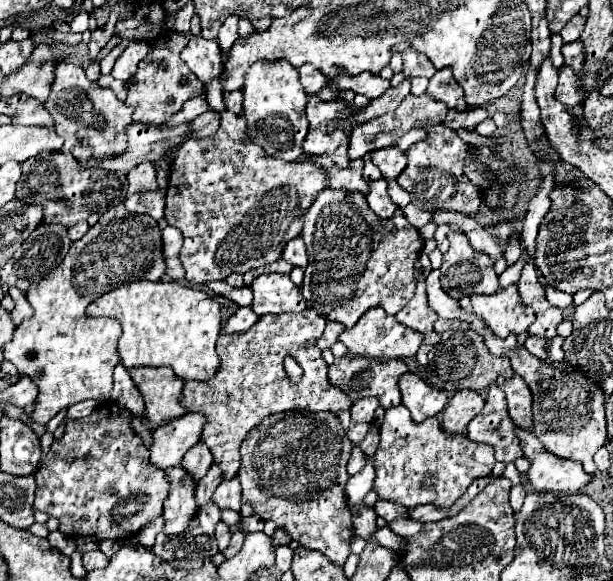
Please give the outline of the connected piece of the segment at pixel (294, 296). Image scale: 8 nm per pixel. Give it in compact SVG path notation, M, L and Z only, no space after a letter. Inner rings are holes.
M269 273L259 275L251 283L253 291L253 313L255 315L279 315L279 313L297 313L307 309L307 303L301 295L301 289L289 279L289 275Z

